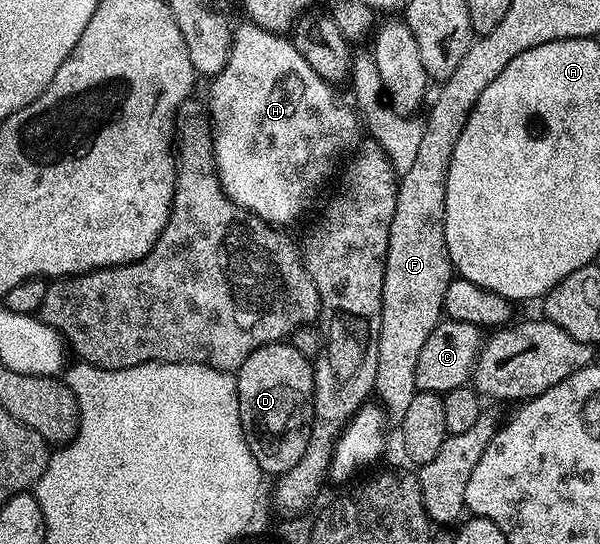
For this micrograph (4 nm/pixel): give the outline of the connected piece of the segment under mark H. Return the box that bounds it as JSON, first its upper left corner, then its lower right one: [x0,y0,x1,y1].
[208,21,364,225]

